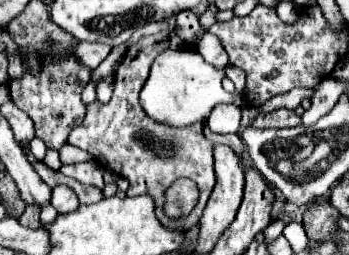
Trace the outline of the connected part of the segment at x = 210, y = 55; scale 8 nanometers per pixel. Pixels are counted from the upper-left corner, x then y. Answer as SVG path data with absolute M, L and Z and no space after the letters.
M205 32L203 38L197 42L197 52L213 66L217 68L223 68L227 66L227 52L223 50L223 44L219 42L219 38L215 38L215 34L211 32Z

